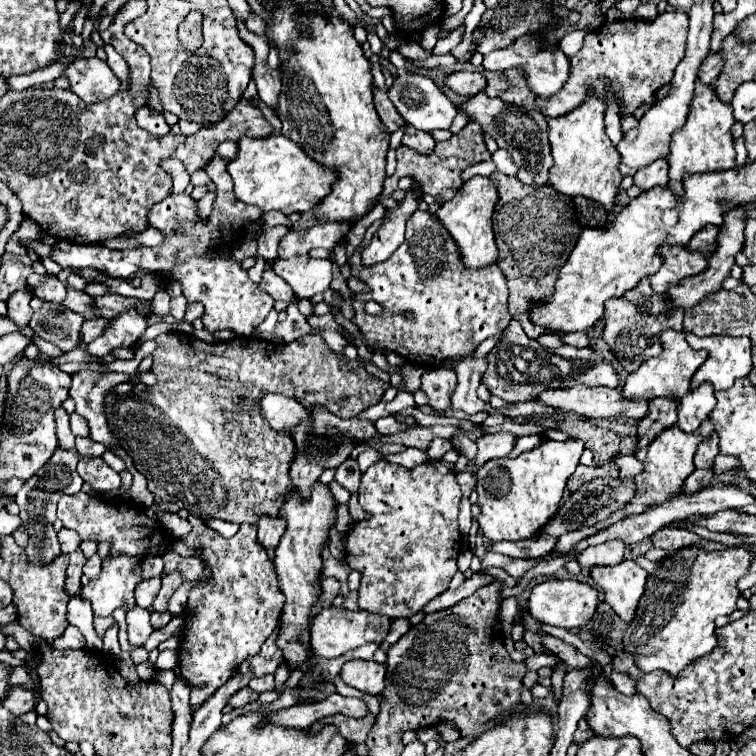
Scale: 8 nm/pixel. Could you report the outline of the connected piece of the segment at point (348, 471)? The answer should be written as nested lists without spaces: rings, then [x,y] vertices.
[[[345,460],[345,464],[339,464],[335,470],[335,480],[347,488],[349,492],[357,492],[359,490],[359,480],[361,480],[361,472],[357,466],[357,460]]]

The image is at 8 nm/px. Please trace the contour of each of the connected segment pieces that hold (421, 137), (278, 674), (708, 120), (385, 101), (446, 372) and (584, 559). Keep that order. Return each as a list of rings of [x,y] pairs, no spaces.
[[[407,126],[405,136],[403,136],[403,146],[413,148],[413,150],[417,150],[421,154],[431,154],[433,148],[435,148],[435,140],[433,140],[431,134],[421,132],[421,130],[413,128],[413,126]]]
[[[283,662],[283,664],[275,670],[276,689],[279,691],[280,695],[284,691],[284,683],[285,680],[289,678],[289,674],[291,674],[291,668],[289,668],[287,662]]]
[[[697,78],[697,88],[693,94],[693,100],[689,104],[689,116],[687,122],[673,132],[673,140],[669,144],[669,186],[673,192],[681,194],[681,180],[687,174],[701,174],[701,172],[717,172],[717,170],[729,170],[735,168],[735,150],[733,150],[733,114],[731,104],[725,104],[715,94],[715,88],[711,84],[703,84]]]
[[[375,88],[375,108],[377,108],[377,114],[381,116],[381,122],[385,124],[385,128],[387,128],[389,134],[393,134],[399,128],[405,128],[407,126],[405,120],[401,120],[397,116],[397,110],[393,108],[391,100],[387,98],[387,92],[381,92],[379,88]]]
[[[439,366],[439,368],[429,368],[421,376],[421,390],[429,396],[431,406],[437,408],[439,412],[445,412],[451,400],[451,392],[457,386],[457,378],[453,376],[453,370]]]
[[[611,540],[601,546],[589,546],[585,552],[577,556],[577,562],[581,570],[591,570],[593,566],[615,566],[623,560],[625,554],[625,544],[621,540]]]

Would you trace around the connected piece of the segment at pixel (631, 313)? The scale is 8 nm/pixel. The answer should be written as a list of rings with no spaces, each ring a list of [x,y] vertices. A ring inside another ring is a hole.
[[[613,298],[605,304],[603,338],[609,344],[615,358],[619,360],[619,364],[627,372],[635,372],[645,360],[649,360],[651,356],[657,356],[661,352],[659,332],[663,332],[665,328],[671,328],[677,332],[683,330],[683,308],[675,308],[675,312],[669,312],[669,314],[653,316],[643,310],[637,310],[637,306],[633,306],[627,298]]]

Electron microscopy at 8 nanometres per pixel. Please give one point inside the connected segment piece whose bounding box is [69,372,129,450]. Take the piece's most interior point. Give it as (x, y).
(89, 389)

